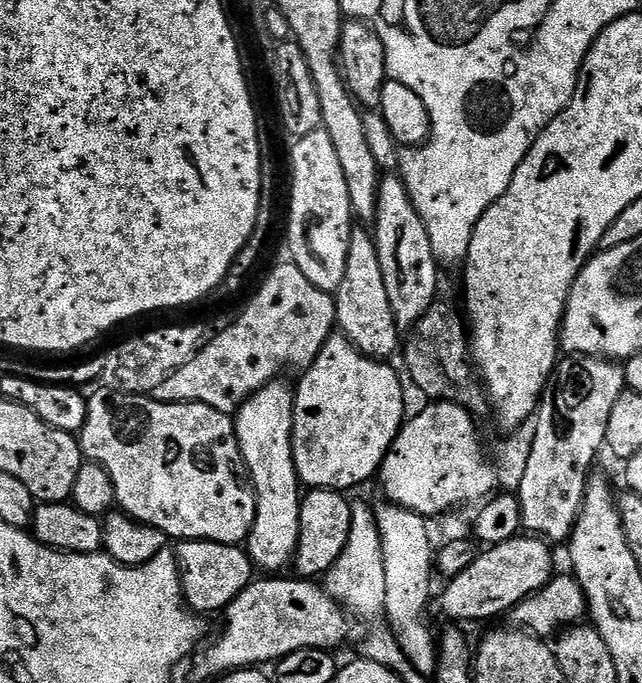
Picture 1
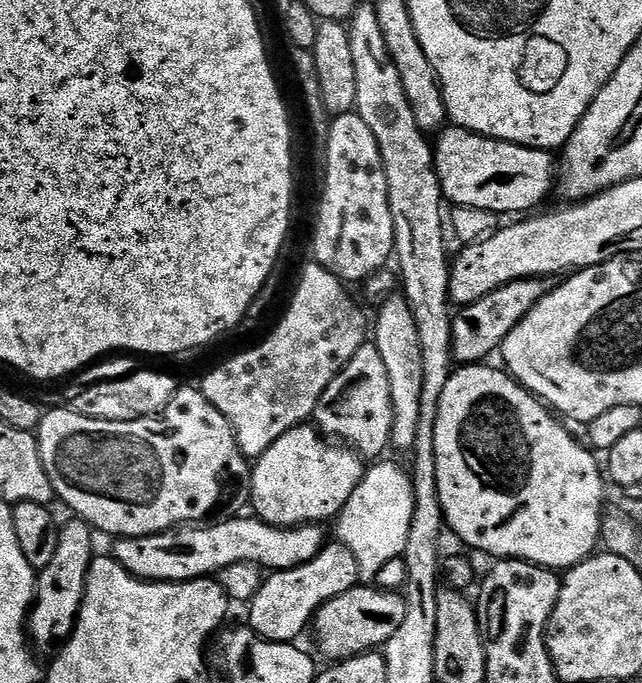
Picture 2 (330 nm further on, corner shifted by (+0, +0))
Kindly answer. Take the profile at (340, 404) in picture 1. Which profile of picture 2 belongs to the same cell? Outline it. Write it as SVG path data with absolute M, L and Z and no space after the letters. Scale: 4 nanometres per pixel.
M302 423L286 430L270 450L255 457L251 470L253 513L275 528L298 528L302 524L323 525L324 520L339 516L364 477L366 464L351 448L329 442L315 427Z

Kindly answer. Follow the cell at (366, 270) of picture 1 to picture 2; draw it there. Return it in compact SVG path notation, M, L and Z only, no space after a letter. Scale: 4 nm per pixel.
M366 342L356 351L354 358L350 358L350 362L346 362L344 369L332 379L330 386L326 386L314 413L315 427L325 437L336 442L343 442L361 457L376 456L372 458L380 458L387 453L384 451L389 451L392 443L393 420L394 412L390 402L390 378L386 378L386 365L382 363L382 354L378 354L375 344Z

